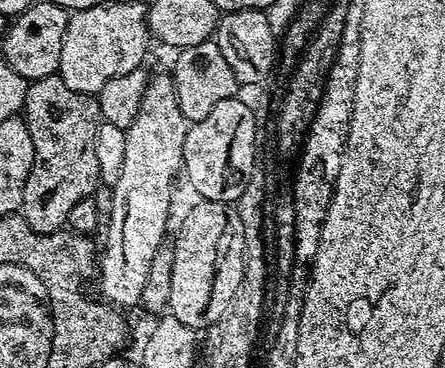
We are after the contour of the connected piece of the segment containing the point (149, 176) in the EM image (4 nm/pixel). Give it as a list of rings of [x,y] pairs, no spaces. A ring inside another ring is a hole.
[[[168,72],[157,73],[148,78],[143,91],[143,103],[135,119],[125,130],[123,167],[119,170],[119,179],[113,184],[114,199],[112,212],[105,233],[105,250],[101,253],[101,293],[106,302],[113,307],[134,305],[143,295],[143,283],[147,283],[147,271],[155,251],[166,240],[165,228],[169,225],[169,200],[173,197],[173,180],[182,172],[183,143],[190,122],[185,120],[183,111],[179,111],[179,99],[175,95],[175,83]]]

